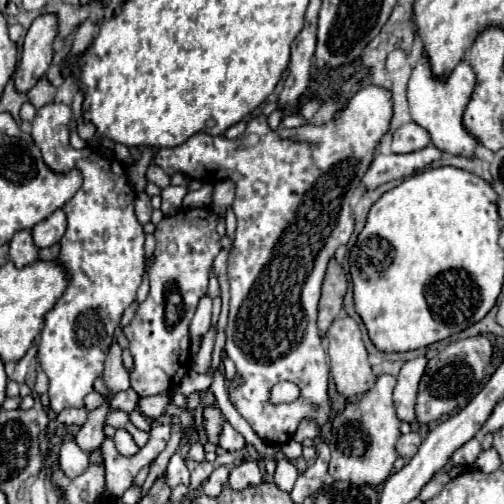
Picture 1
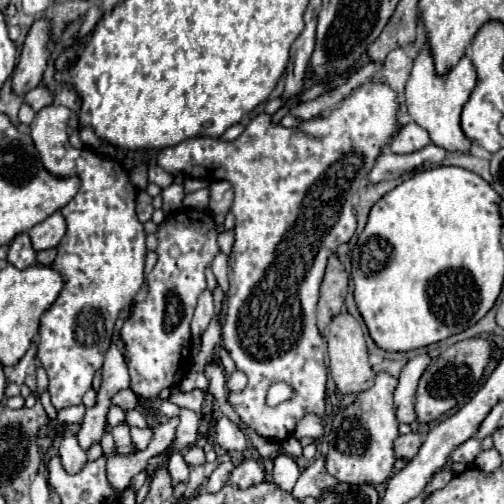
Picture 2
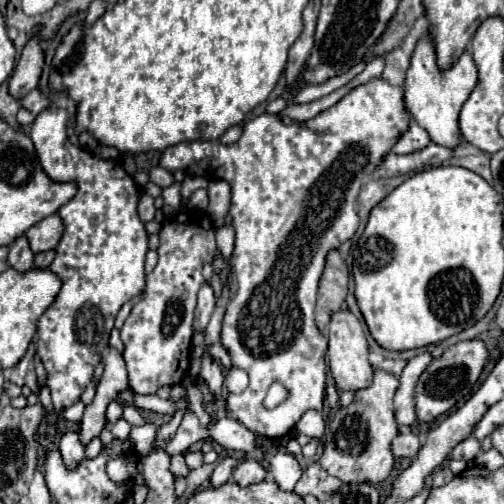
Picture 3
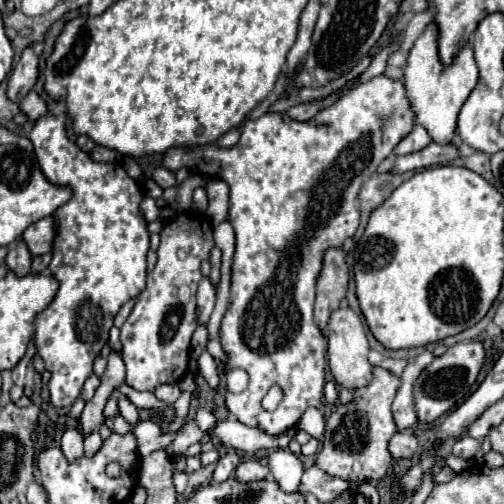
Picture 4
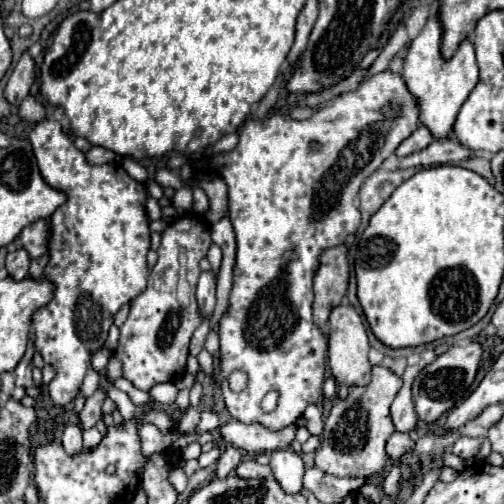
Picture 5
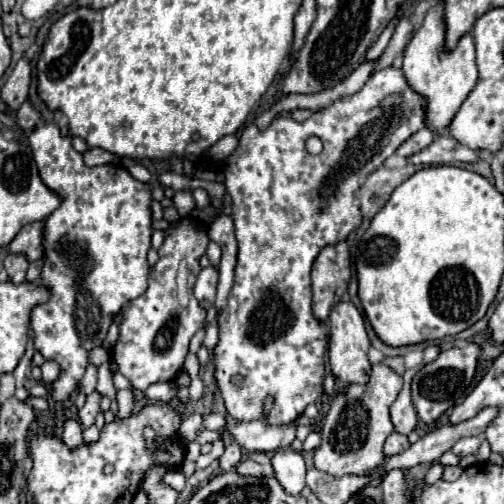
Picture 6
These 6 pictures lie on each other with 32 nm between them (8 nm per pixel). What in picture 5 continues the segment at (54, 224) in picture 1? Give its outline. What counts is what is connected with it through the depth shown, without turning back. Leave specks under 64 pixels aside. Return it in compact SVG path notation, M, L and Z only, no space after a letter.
M38 220L20 232L20 236L14 240L14 248L16 250L24 248L32 260L40 258L42 254L46 254L48 242L46 236L48 236L48 220Z

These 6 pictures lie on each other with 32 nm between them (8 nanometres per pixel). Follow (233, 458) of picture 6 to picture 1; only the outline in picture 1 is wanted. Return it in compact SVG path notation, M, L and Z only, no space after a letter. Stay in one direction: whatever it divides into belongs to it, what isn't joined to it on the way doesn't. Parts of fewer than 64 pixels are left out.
M226 464L226 466L220 466L212 472L212 476L208 478L208 482L204 484L204 494L208 496L218 496L220 490L224 488L224 484L228 484L228 474L230 474L232 466Z

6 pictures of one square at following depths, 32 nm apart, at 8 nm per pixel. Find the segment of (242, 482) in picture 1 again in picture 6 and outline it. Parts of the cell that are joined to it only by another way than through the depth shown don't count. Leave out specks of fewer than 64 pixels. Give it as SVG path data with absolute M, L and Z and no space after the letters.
M250 458L242 460L242 462L236 466L236 470L238 470L238 474L242 474L242 476L274 476L274 470L272 470L270 464L260 464L260 462L250 460Z

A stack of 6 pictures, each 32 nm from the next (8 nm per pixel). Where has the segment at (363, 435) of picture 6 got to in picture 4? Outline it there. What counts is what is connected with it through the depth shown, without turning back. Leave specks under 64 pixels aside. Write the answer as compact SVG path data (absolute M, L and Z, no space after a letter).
M374 368L374 378L368 386L352 390L350 404L336 404L326 420L322 450L316 456L316 466L344 480L382 480L388 474L392 456L388 452L388 440L396 432L390 404L400 388L400 378L384 368Z

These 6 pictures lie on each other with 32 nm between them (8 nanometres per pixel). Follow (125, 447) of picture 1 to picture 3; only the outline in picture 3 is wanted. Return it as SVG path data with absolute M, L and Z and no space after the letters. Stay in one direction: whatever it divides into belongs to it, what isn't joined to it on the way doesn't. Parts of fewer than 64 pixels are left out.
M123 418L119 419L111 428L113 436L121 441L129 439L130 430L130 424L128 424L128 422L126 422Z

